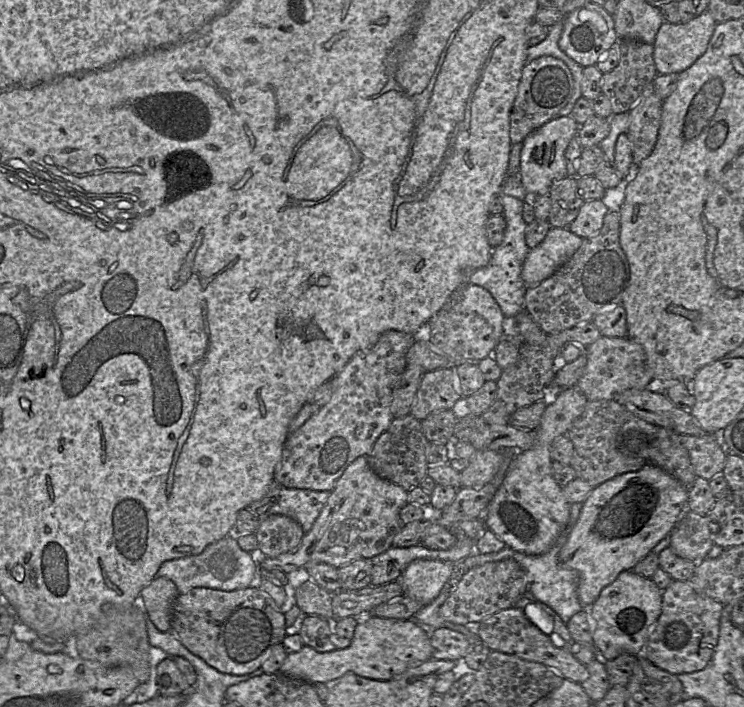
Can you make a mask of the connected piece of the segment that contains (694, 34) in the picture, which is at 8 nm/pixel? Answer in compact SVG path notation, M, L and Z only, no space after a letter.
M708 10L687 23L672 24L664 21L653 44L653 56L658 74L680 74L694 64L706 52L716 24Z

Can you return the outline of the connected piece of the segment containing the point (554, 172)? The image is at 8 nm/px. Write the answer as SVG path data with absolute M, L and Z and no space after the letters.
M557 116L532 132L524 141L520 156L520 175L530 197L549 195L551 189L568 176L565 151L577 134L579 124L571 117Z

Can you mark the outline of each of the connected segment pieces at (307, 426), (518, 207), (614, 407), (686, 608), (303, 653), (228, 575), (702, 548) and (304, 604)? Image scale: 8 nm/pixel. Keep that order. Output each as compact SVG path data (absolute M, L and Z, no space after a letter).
M387 330L382 333L377 342L370 348L356 353L349 362L341 369L330 381L333 386L333 393L330 400L321 406L302 426L296 431L290 433L284 443L281 459L278 462L275 472L274 481L285 488L309 489L315 491L332 491L335 481L343 474L346 467L357 457L366 456L372 449L377 438L389 427L394 419L390 411L392 400L392 390L398 382L401 374L407 367L406 354L409 348L413 345L417 335L408 334L396 330Z
M502 195L503 216L506 220L506 229L502 242L493 248L489 263L476 269L469 277L468 283L478 285L491 293L506 318L514 318L525 310L525 292L527 286L522 279L522 266L530 250L525 241L527 223L522 213L524 201L510 195Z
M614 399L587 401L583 413L566 434L573 444L571 466L576 477L595 487L619 474L637 471L648 462L643 457L624 454L616 446L616 436L621 425L632 416L634 415Z
M673 580L662 590L661 613L648 634L643 655L672 674L702 670L714 654L723 607L720 602L698 593L689 581Z
M371 616L357 624L351 644L345 649L317 652L303 645L296 652L287 654L279 672L311 684L327 683L348 672L373 680L391 680L403 674L410 666L432 658L430 632L424 630L413 619L398 620Z
M235 533L209 544L200 554L165 561L159 567L156 577L170 579L176 586L178 594L194 587L206 587L224 591L244 589L253 585L258 579L257 553L242 550Z
M687 510L669 534L669 547L676 555L700 563L715 545L710 538L710 522L708 515Z
M312 579L303 582L295 590L296 605L309 615L316 615L335 621L332 610L332 594Z

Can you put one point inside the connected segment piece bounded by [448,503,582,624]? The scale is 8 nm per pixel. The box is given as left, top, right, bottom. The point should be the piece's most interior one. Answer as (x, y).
(548, 582)

